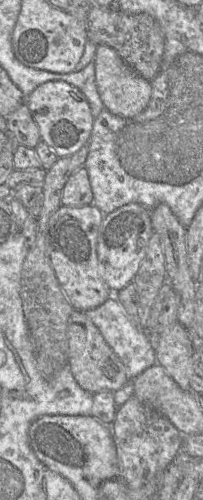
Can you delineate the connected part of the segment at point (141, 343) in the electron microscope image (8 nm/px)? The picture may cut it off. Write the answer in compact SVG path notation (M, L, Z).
M111 296L102 305L84 313L99 329L107 344L124 364L128 379L136 378L145 369L157 363L151 335L128 317L116 297Z

